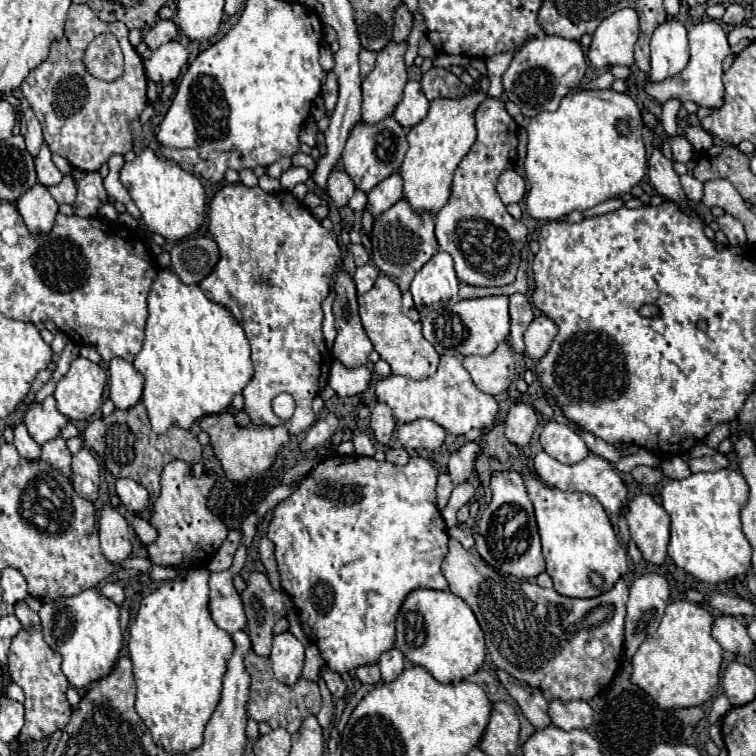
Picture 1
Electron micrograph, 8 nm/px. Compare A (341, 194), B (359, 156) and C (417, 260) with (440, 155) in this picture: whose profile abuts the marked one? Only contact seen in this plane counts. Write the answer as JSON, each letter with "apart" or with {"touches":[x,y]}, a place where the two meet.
{"A":"apart","B":{"touches":[405,152]},"C":{"touches":[417,211]}}

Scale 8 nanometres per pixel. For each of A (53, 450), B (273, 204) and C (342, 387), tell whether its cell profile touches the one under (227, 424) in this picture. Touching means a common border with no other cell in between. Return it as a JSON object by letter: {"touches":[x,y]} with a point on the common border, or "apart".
{"A":"apart","B":{"touches":[280,425]},"C":"apart"}

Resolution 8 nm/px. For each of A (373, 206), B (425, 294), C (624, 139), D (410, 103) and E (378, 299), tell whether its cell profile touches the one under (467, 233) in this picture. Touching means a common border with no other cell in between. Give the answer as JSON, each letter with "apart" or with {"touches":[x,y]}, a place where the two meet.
{"A":"apart","B":{"touches":[452,261]},"C":{"touches":[509,113]},"D":"apart","E":"apart"}

